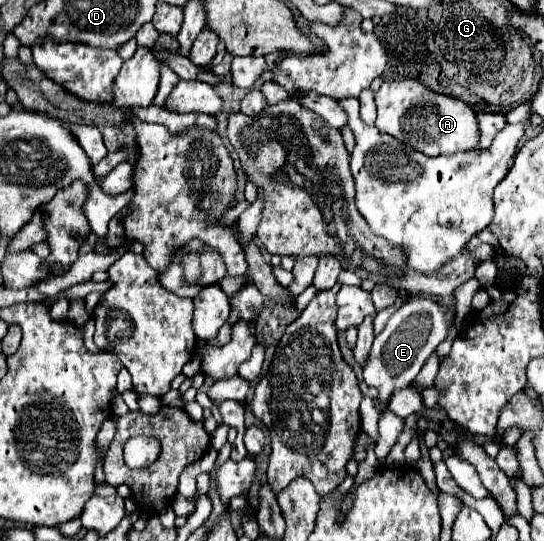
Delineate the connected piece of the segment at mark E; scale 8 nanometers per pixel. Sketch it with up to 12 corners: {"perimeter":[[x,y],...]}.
{"perimeter":[[414,296],[374,338],[364,382],[388,404],[408,388],[454,312]]}

